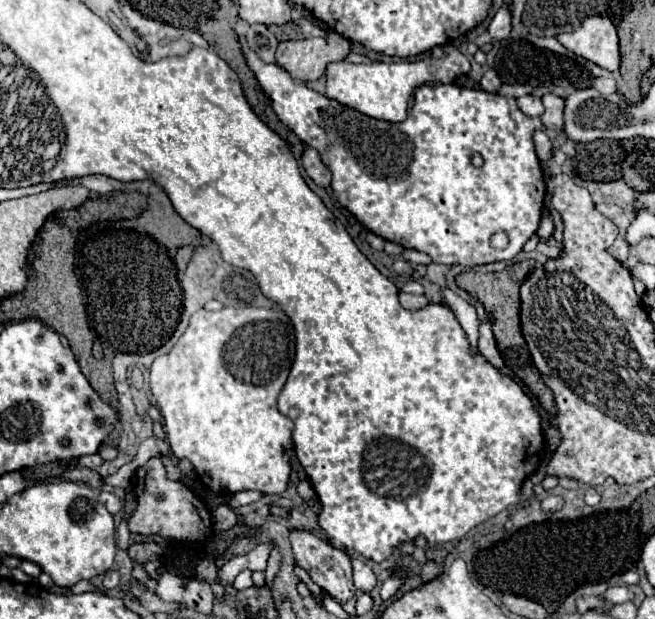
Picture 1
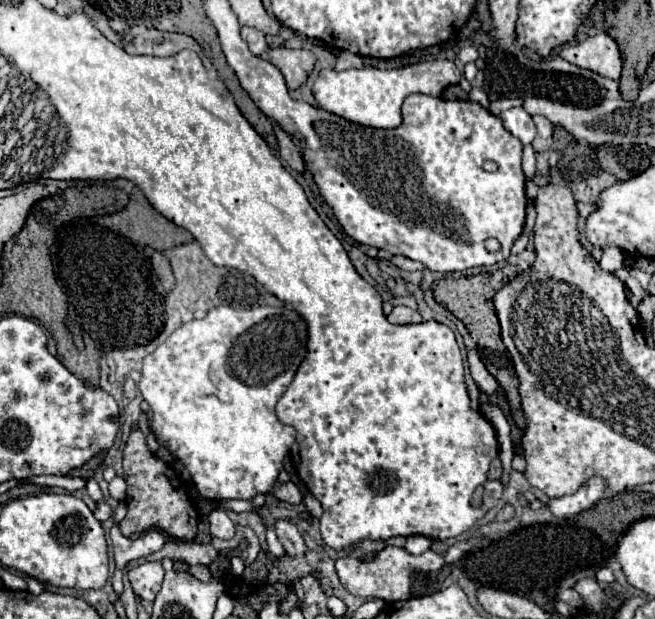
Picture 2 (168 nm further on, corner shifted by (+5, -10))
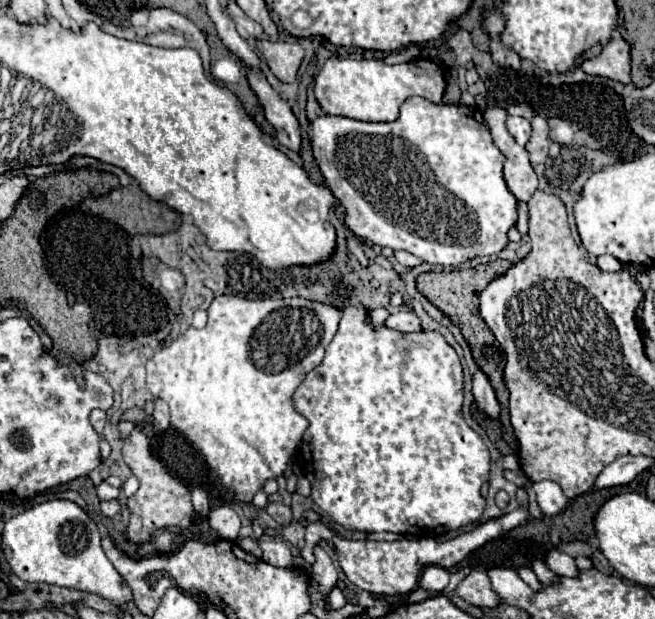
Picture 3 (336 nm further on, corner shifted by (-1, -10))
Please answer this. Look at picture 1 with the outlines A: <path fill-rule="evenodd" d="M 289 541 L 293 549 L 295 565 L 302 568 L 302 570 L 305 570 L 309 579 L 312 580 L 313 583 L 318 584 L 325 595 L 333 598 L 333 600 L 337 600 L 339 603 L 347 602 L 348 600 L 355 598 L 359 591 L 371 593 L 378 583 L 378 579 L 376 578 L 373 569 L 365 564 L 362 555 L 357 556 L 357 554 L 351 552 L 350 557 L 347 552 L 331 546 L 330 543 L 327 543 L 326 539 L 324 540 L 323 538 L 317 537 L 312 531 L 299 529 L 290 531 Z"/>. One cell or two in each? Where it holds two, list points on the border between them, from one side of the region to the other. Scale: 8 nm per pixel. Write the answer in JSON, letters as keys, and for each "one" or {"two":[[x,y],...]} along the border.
{"A":{"two":[[351,557],[352,581],[357,591]]}}

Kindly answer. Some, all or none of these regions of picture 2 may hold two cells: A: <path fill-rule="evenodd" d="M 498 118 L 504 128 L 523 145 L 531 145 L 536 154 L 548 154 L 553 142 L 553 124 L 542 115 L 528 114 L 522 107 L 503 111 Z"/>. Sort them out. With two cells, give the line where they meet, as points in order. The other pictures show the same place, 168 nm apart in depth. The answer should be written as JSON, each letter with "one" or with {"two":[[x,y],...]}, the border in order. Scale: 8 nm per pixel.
{"A":{"two":[[532,115],[531,119],[536,133],[531,145]]}}

